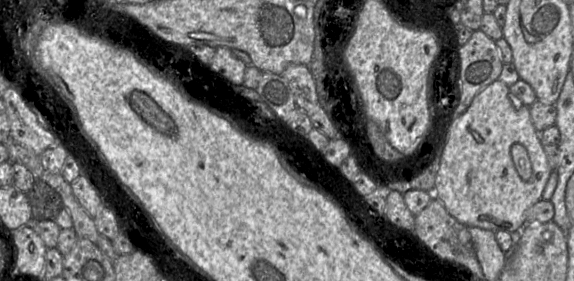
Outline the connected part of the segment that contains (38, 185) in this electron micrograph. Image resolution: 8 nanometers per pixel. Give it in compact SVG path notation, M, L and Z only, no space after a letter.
M35 179L32 188L25 193L31 206L33 221L54 221L63 209L60 195L46 182Z

